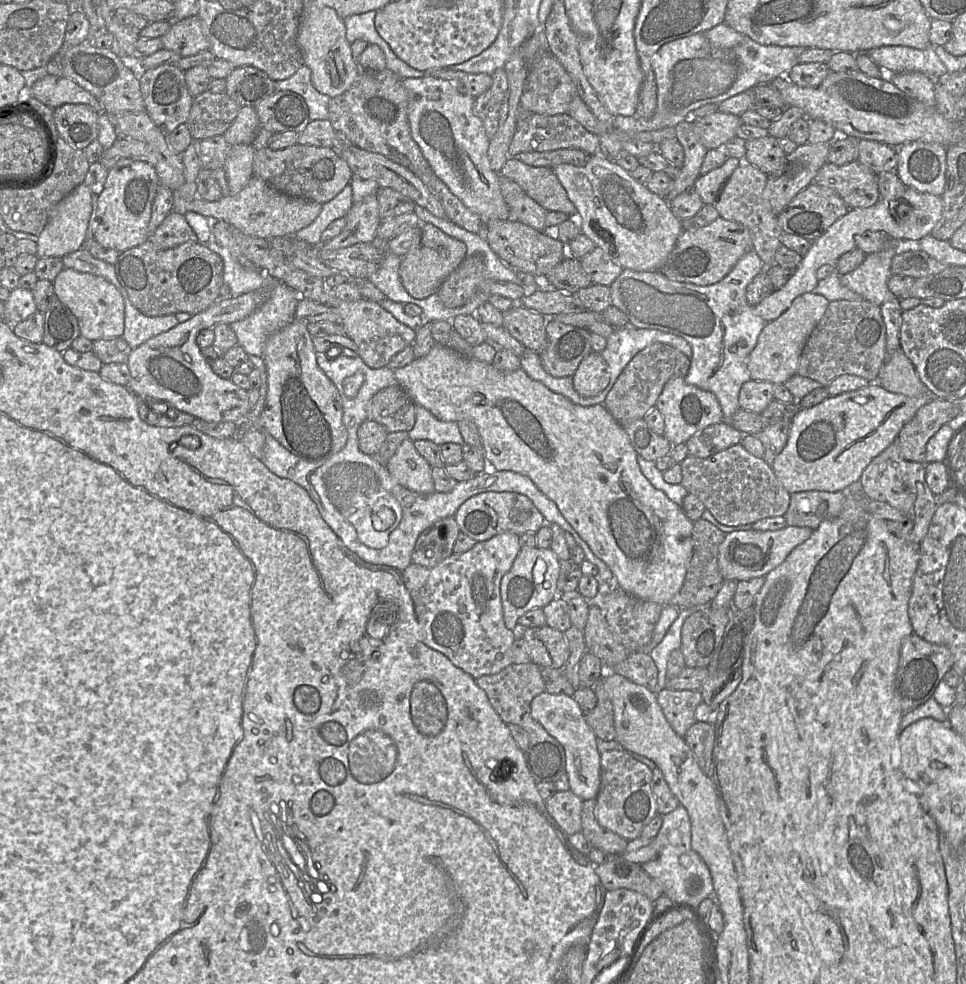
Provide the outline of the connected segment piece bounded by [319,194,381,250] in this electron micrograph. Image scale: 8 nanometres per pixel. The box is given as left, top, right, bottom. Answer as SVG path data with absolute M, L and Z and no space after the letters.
M376 194L353 204L345 217L346 224L343 230L335 238L321 243L321 249L337 250L357 243L373 243L377 239L376 233L381 217Z

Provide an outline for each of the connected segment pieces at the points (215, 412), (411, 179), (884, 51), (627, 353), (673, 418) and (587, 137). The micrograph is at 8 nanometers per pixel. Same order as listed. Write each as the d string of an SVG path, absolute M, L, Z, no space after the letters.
M268 278L265 287L256 292L249 292L237 297L219 299L206 310L199 312L185 322L178 323L172 329L163 332L138 347L132 349L129 354L127 365L130 371L130 381L128 388L137 395L138 398L163 401L171 407L191 414L197 419L207 422L236 422L237 424L250 412L247 390L234 384L230 379L221 378L212 371L210 364L201 354L201 349L196 343L199 332L204 329L213 329L217 324L232 324L249 316L257 310L267 299L272 285L279 284L277 279Z
M354 145L349 146L338 154L347 163L353 175L364 180L374 180L378 183L380 188L394 189L414 203L428 210L434 216L447 219L440 201L427 189L422 181L406 167L381 154L369 152Z
M883 46L864 53L886 73L922 72L934 79L947 73L947 68L933 46L924 50L906 46Z
M632 326L615 328L606 342L601 355L609 367L610 381L607 388L613 387L623 369L638 352L653 343L670 345L689 359L692 356L692 348L686 340L660 330L638 329Z
M672 378L664 386L656 402L665 423L664 437L672 444L686 443L698 431L723 422L723 412L716 396L694 385L687 384L684 378Z
M531 114L518 124L510 143L509 156L517 157L523 152L546 152L558 149L579 149L588 156L600 153L600 138L586 129L569 114Z

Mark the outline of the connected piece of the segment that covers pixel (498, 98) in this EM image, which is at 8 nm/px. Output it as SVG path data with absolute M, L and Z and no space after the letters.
M504 68L495 70L491 78L491 87L476 98L474 104L474 113L482 120L489 140L498 130L500 110L508 89L508 77Z

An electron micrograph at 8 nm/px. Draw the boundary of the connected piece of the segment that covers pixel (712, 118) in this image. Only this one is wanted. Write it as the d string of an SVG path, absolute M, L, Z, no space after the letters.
M715 111L693 121L700 141L708 149L722 148L728 141L736 136L737 128L743 123L740 116Z

